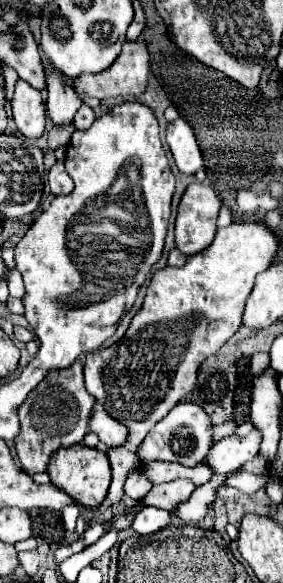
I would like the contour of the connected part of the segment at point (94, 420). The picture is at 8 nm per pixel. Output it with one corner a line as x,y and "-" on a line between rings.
101,404
93,406
91,412
91,420
89,420
89,430
95,432
99,436
99,440
107,446
107,448
115,448
119,444
123,444
127,440
127,428
125,424
113,420
103,408

